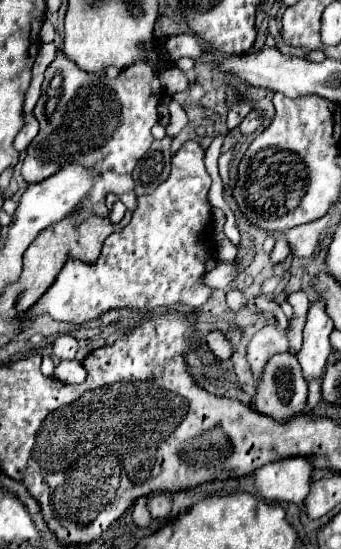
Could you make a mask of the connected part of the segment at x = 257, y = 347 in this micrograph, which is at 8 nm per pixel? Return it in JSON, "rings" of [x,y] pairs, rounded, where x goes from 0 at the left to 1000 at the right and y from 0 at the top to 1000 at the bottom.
{"rings":[[[801,590],[760,601],[724,634],[724,656],[736,663],[736,678],[748,692],[760,692],[760,678],[771,674],[771,663],[783,663],[795,648],[818,641],[842,641],[842,634],[848,634],[842,605],[818,605],[812,594]]]}

